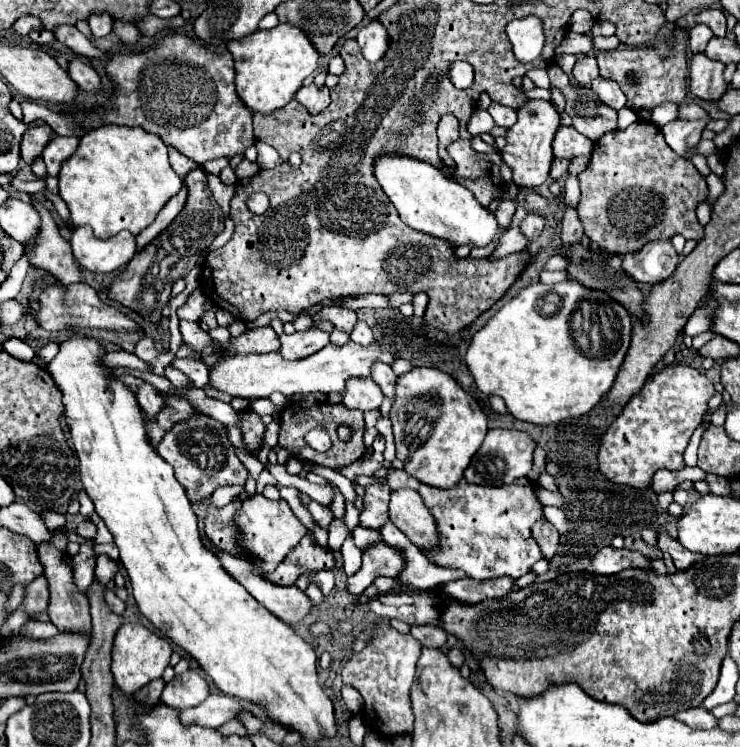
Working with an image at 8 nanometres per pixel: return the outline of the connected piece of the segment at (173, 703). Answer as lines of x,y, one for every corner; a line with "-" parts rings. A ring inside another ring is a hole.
188,669
186,673
176,675
170,683
166,683
160,701
174,709
188,709
202,703
208,695
210,687
206,679
200,673

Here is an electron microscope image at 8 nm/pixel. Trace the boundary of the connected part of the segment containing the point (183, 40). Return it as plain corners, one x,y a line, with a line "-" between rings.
176,33
166,35
160,43
140,55
114,55
108,63
108,75
116,83
118,91
116,99
112,99
110,107
106,107
106,123
142,127
200,165
210,159
230,159
234,155
242,155
256,141
252,111
236,97
238,93
234,87
234,65
230,53
212,55
194,39

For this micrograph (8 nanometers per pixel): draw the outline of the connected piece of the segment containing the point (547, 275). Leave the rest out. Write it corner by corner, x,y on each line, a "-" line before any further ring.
542,271
540,273
542,283
558,283
558,281
566,281
566,279
568,279
566,271

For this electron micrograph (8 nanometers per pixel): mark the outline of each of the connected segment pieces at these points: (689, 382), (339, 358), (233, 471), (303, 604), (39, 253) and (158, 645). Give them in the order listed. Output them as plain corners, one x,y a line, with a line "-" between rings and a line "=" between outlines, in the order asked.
666,365
652,375
640,393
636,393
616,421
602,437
598,453
598,469
614,483
624,483
636,489
650,485
658,469
684,469
684,449
692,431
702,423
708,401
714,395
714,385
698,369
688,365
=
348,341
342,347
336,347
328,343
318,353
298,359
298,361
286,361
276,351
266,355
224,355
216,365
210,367
210,387
214,387
220,393
228,393
230,397
244,397
244,399
260,399
270,397
270,393
278,391
286,397
290,395
306,395
306,393
342,393
346,391
346,379
350,377
368,377
370,365
374,361
392,363
394,353
390,347
384,347
382,343
362,347
358,343
=
196,413
194,417
180,421
170,431
166,431
158,443
158,453
174,467
176,479
184,485
192,503
208,499
220,485
244,485
244,481
250,477
248,469
238,459
232,443
228,441
226,427
204,413
=
210,547
214,553
220,555
224,569
242,585
246,587
246,591
258,601
262,603
270,613
274,613
278,619
282,619
288,625
294,625
298,621
302,621
308,613
314,611
314,603
310,601
310,597
298,589
296,585
290,587
280,587
274,583
268,583
266,579
262,579
262,575
252,569
246,561
236,559
234,555
230,555
228,551
220,551
216,547
=
32,199
36,209
42,215
42,235
38,239
36,249
32,251
32,265
38,269
50,271
62,285
82,283
82,271
70,251
70,243
64,241
58,233
58,227
46,207
42,207
38,201
=
132,623
122,625
114,637
114,647
112,647
112,673
116,685
122,689
124,695
136,693
146,683
162,677
164,669
170,663
170,655
172,647
164,637
152,633
144,625
132,625

